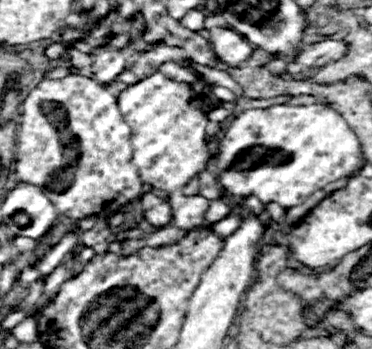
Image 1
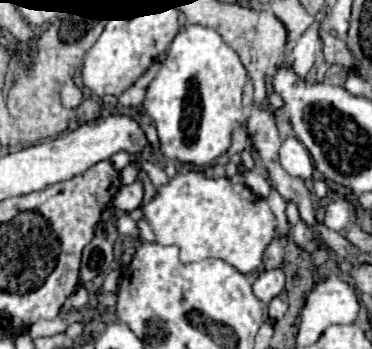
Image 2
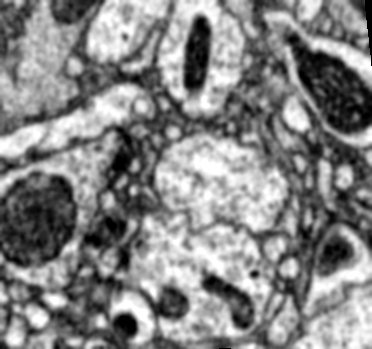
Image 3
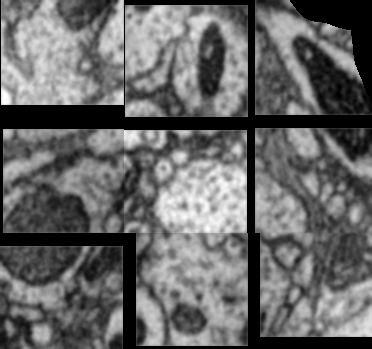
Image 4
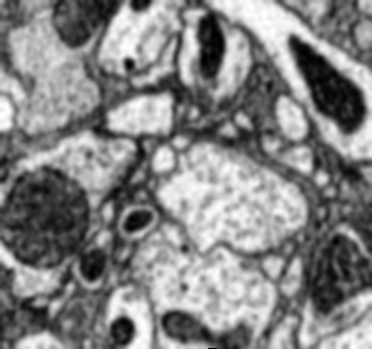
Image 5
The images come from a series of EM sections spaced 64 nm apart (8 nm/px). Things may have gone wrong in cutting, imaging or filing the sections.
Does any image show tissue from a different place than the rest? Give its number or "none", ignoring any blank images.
none

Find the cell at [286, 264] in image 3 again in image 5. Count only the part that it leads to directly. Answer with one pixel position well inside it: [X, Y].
[290, 285]

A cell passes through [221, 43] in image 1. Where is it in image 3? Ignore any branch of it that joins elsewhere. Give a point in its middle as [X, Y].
[293, 112]

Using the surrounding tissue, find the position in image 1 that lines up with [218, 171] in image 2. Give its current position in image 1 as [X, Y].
[219, 126]

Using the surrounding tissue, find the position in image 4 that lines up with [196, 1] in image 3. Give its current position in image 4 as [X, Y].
[210, 22]

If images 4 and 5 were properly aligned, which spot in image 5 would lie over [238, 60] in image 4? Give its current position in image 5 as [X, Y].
[238, 56]

